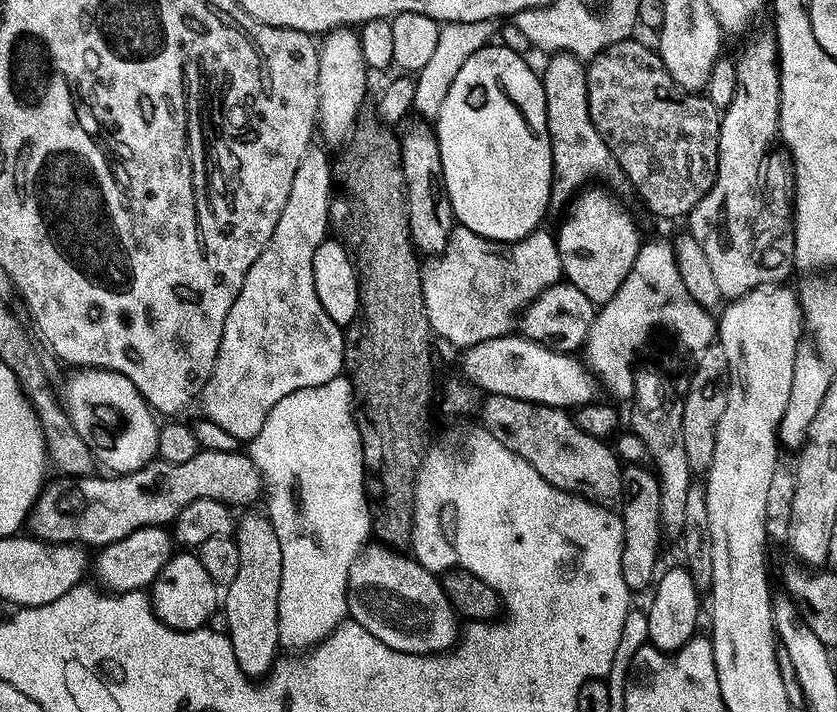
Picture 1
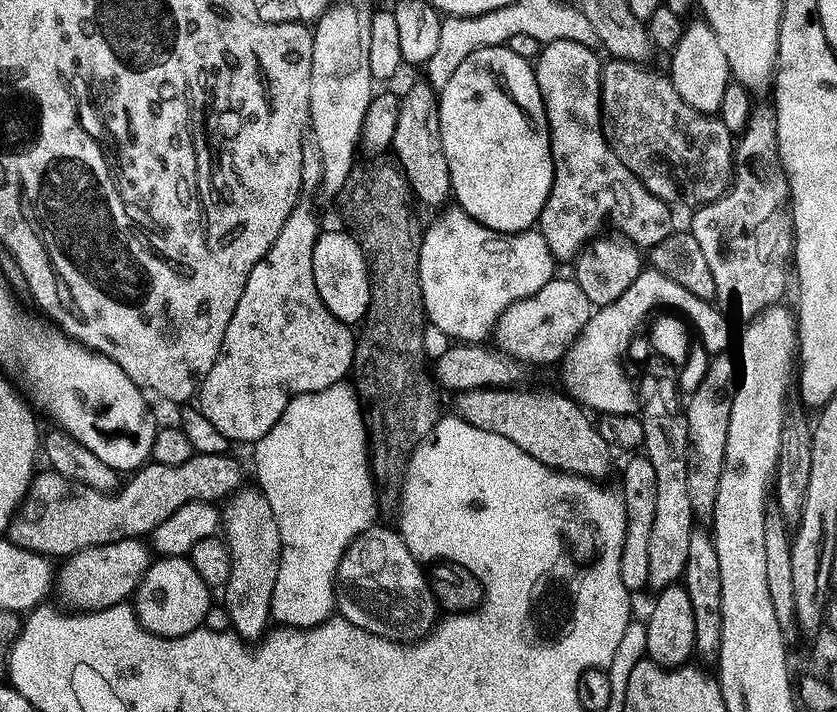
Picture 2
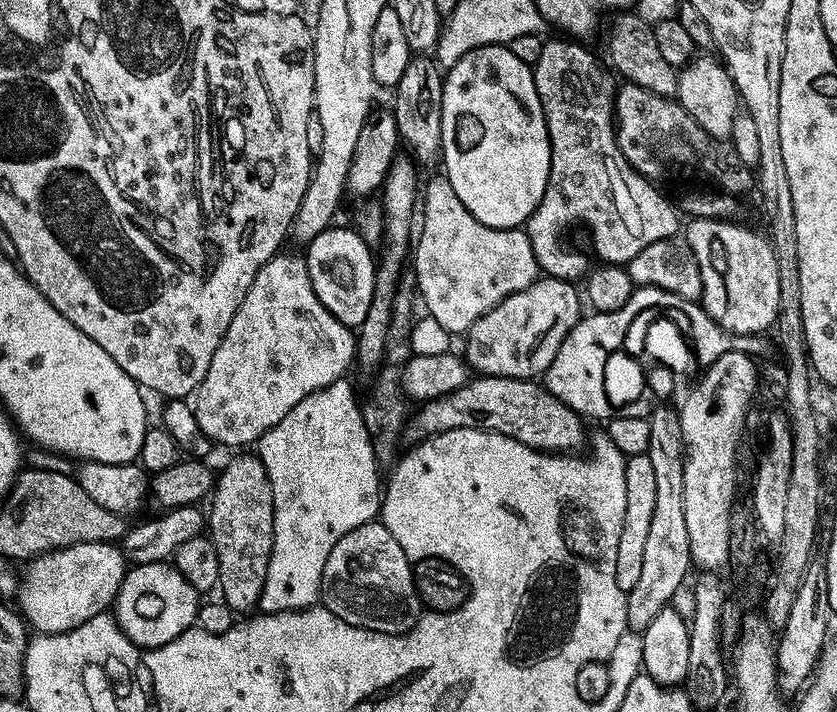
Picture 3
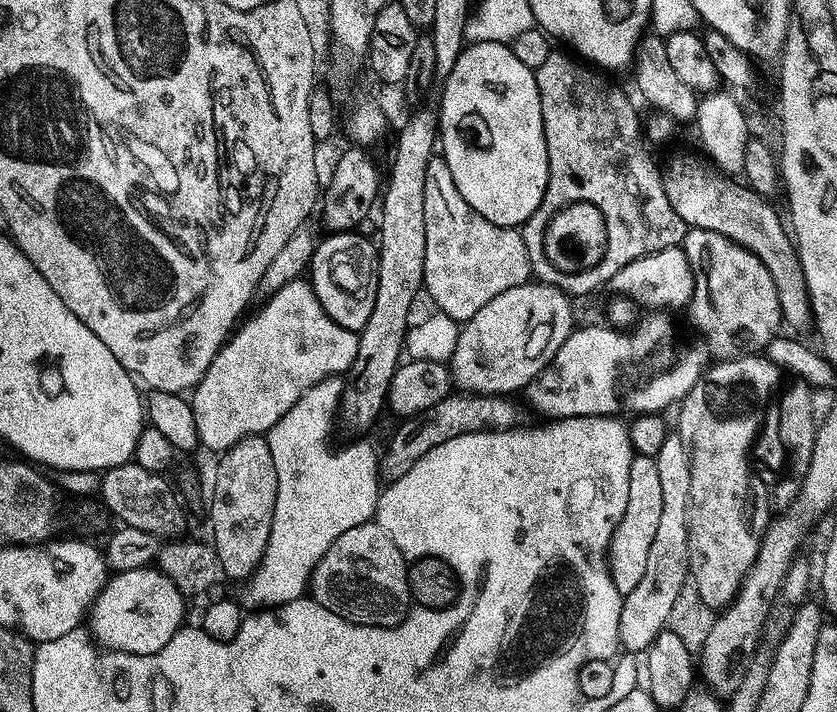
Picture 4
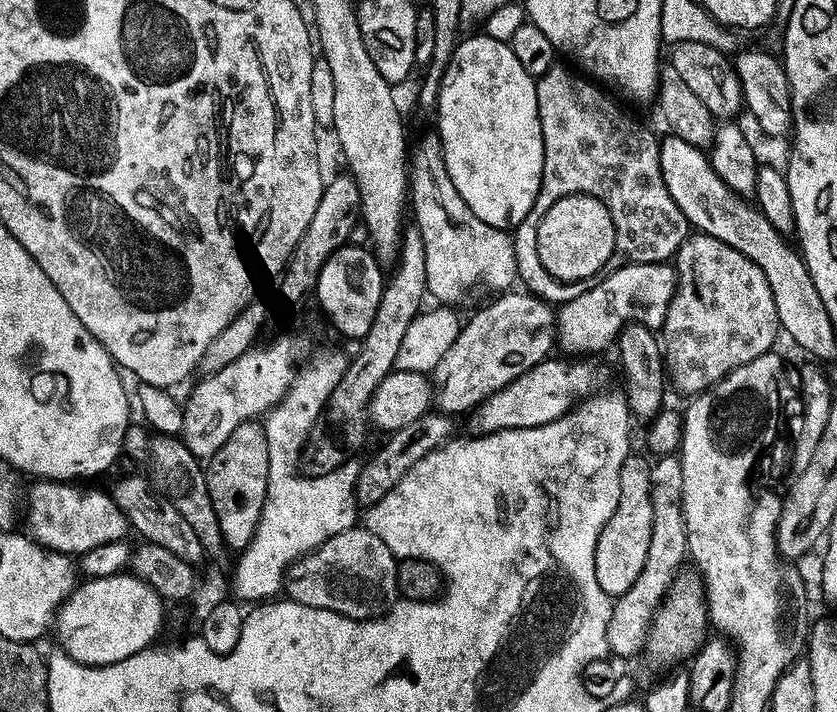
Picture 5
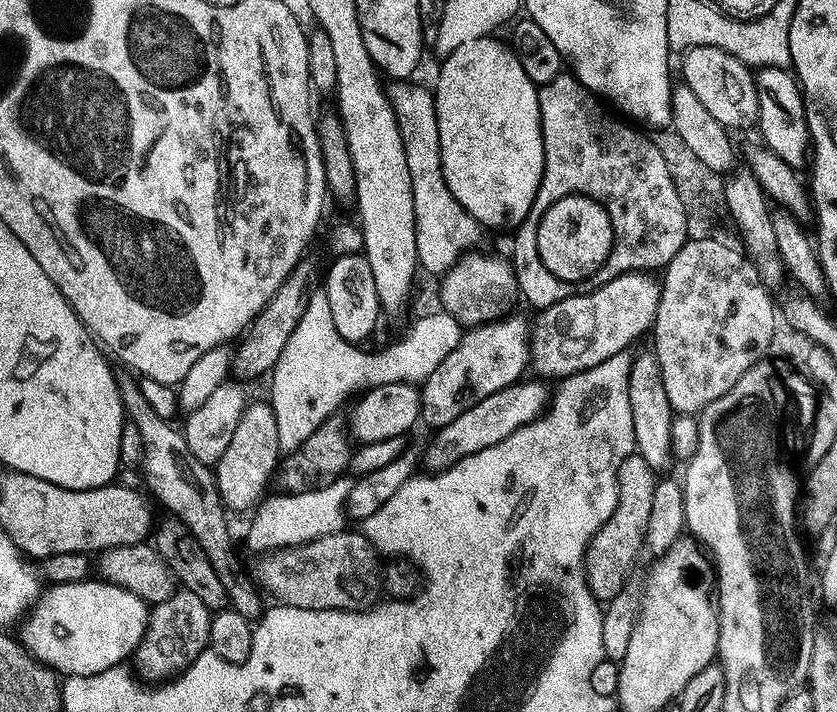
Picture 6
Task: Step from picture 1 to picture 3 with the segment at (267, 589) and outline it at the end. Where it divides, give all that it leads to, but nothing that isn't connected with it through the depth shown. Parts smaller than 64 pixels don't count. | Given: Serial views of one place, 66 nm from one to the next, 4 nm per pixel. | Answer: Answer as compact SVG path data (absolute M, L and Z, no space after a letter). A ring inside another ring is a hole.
M252 458L249 464L234 465L232 472L219 473L211 500L212 513L207 513L206 528L218 550L218 592L234 613L251 613L259 605L262 586L266 586L266 566L270 566L274 546L274 494L266 466Z

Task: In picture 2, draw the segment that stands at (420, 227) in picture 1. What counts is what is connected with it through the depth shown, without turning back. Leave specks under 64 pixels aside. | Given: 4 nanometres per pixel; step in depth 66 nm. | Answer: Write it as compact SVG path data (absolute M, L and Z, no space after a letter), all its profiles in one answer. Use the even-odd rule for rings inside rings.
M428 81L414 83L406 94L401 95L392 150L396 152L395 159L415 199L428 206L443 207L451 197L449 162L446 161L445 147L442 146L439 95Z

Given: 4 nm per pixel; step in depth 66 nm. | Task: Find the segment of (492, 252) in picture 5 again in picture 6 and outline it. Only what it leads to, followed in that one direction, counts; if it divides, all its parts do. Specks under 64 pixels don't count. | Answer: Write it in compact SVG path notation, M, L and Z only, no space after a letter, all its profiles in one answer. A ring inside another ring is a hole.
M392 82L387 85L388 100L396 115L402 146L406 152L406 167L410 170L410 186L414 190L414 226L416 227L416 259L428 272L444 274L480 240L482 225L450 194L442 170L436 97L420 84Z

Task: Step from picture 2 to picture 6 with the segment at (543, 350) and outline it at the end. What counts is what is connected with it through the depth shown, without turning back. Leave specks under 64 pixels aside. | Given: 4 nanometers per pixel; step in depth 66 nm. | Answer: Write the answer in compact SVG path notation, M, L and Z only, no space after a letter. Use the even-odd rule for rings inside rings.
M514 315L469 327L461 335L458 346L438 362L438 370L419 385L420 420L428 423L432 430L446 427L458 414L470 410L474 402L482 402L482 398L517 383L527 373L524 371L529 371L530 320Z

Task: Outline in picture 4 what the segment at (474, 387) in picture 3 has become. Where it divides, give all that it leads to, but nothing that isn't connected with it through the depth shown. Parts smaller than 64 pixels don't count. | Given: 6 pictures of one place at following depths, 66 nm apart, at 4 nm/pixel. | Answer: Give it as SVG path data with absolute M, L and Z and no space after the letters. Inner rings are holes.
M449 394L444 396L430 410L422 410L418 414L401 419L396 433L388 440L384 452L379 457L380 475L391 482L402 478L434 446L442 446L442 442L450 442L450 438L458 438L462 434L487 432L489 430L511 430L521 423L520 412L516 409L515 399L507 395L473 396L471 394Z

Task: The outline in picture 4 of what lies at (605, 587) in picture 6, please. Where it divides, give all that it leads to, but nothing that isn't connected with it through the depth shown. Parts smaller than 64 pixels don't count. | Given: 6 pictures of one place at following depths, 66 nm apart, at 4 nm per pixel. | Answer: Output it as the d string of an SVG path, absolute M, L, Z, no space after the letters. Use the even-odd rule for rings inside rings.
M633 455L630 462L630 498L626 498L626 511L622 513L622 522L618 522L608 547L608 573L621 596L630 594L630 590L638 586L646 570L646 561L650 546L654 542L654 533L658 530L660 515L662 485L658 479L658 462L655 456Z

